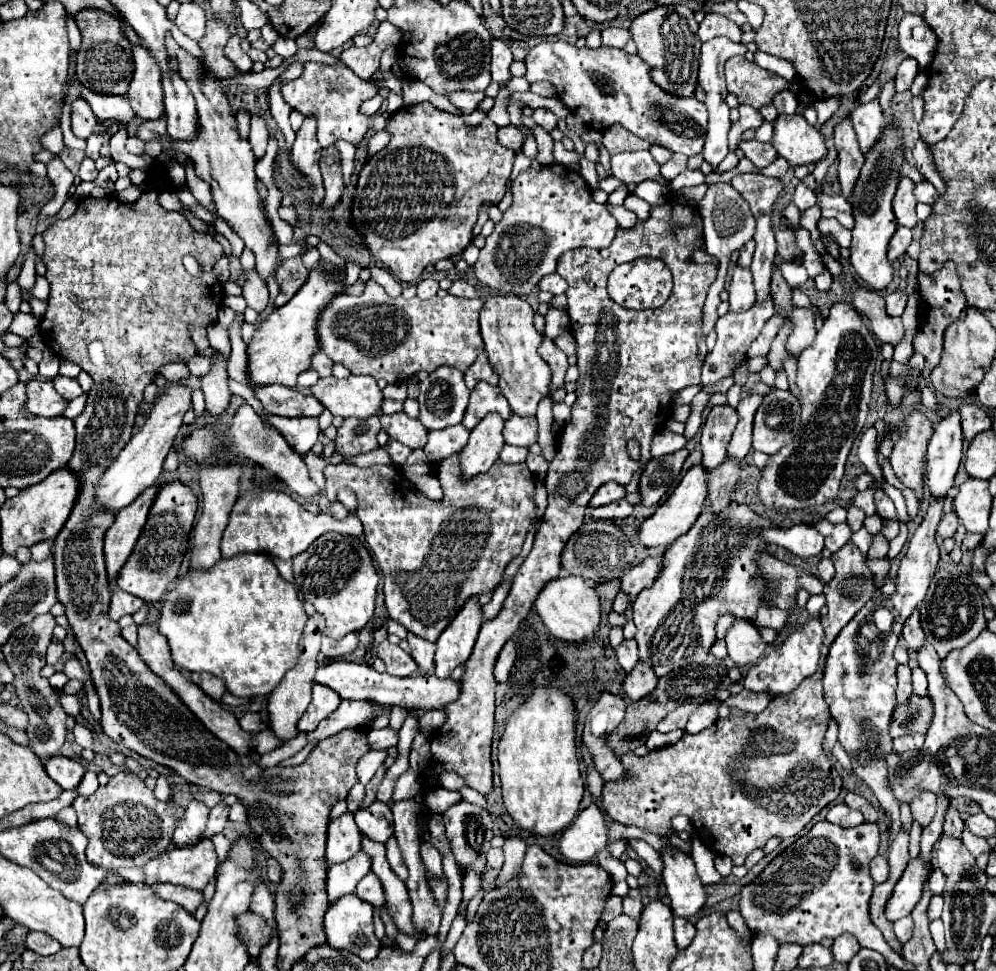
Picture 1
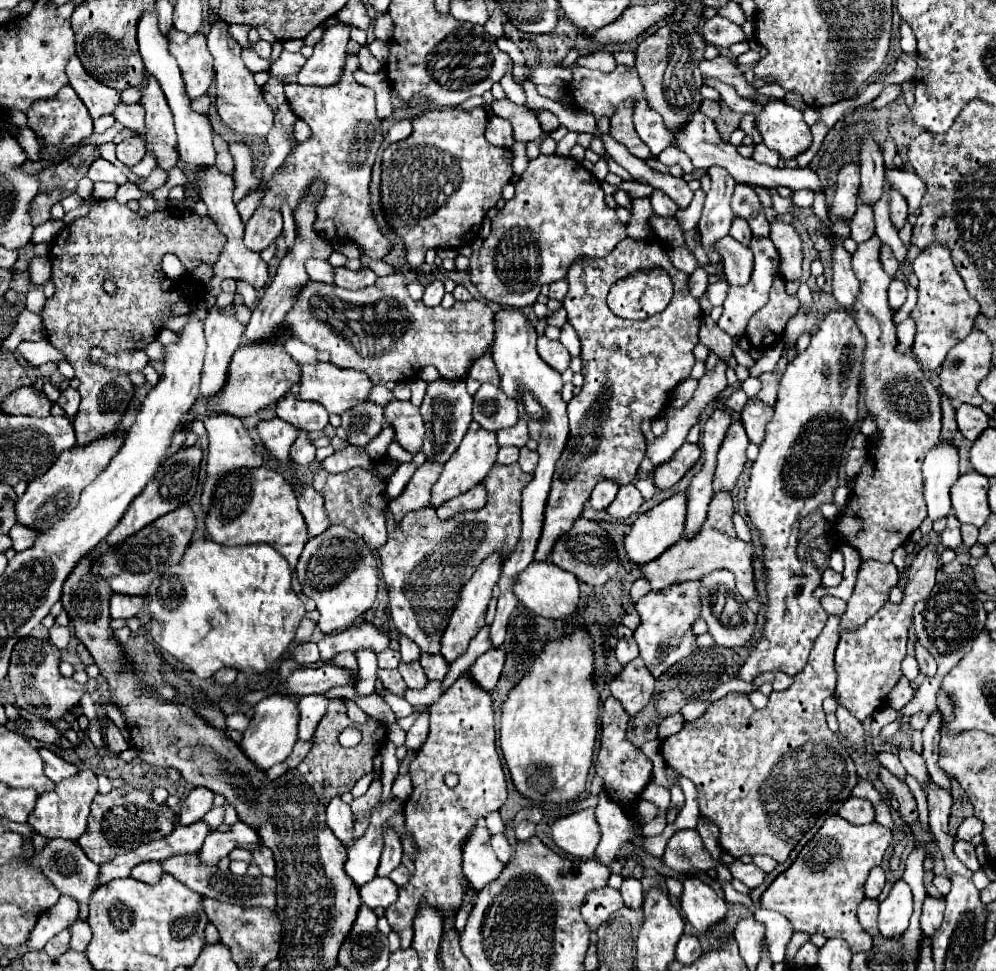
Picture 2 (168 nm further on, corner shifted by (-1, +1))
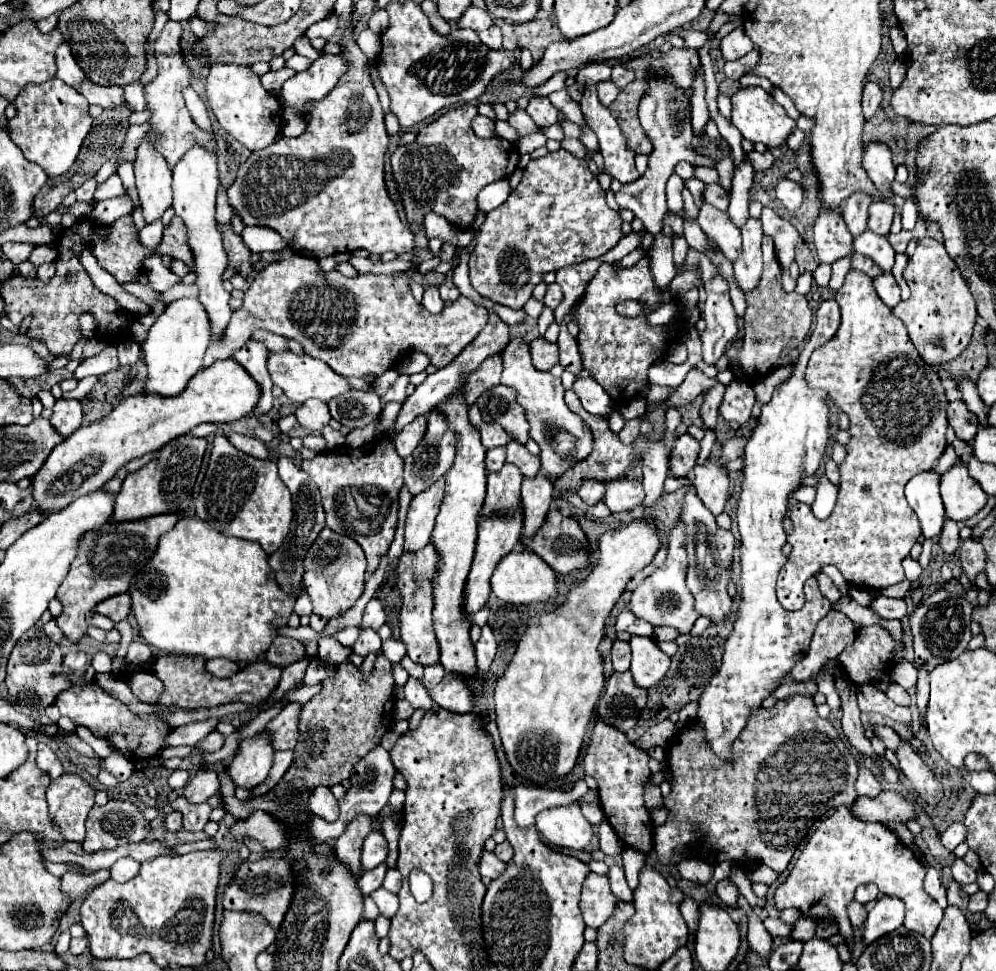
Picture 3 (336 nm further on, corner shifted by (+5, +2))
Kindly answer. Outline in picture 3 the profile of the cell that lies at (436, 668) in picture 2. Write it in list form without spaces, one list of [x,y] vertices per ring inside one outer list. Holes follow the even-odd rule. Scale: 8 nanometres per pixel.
[[[434,663],[434,665],[426,665],[424,667],[424,677],[422,677],[422,683],[424,683],[424,687],[430,691],[436,683],[440,683],[442,681],[442,677],[444,677],[444,667],[442,667],[442,663]]]

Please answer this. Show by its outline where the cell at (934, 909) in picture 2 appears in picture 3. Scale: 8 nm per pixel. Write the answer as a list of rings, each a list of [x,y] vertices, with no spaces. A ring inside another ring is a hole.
[[[838,807],[834,815],[826,817],[816,827],[798,861],[790,869],[790,875],[774,891],[774,907],[778,911],[796,909],[818,923],[836,923],[838,933],[844,937],[844,945],[852,951],[854,935],[846,911],[848,903],[854,899],[858,885],[876,883],[884,895],[900,897],[906,903],[904,927],[930,939],[942,921],[942,909],[924,891],[924,875],[924,865],[920,865],[914,853],[904,847],[886,827],[880,823],[862,823],[850,815],[848,807]]]

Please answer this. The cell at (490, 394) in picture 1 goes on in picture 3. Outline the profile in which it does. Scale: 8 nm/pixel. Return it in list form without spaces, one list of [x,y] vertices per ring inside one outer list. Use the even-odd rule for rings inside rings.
[[[496,385],[488,391],[484,391],[476,405],[480,407],[484,423],[500,423],[516,441],[526,443],[528,441],[528,423],[522,415],[522,407],[516,403],[514,389]]]

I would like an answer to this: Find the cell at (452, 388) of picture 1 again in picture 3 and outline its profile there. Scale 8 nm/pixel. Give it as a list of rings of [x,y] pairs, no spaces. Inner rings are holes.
[[[432,409],[426,415],[426,419],[428,419],[428,429],[424,433],[424,439],[414,449],[414,453],[404,459],[404,481],[406,481],[412,495],[424,491],[436,479],[440,479],[452,467],[454,453],[456,453],[456,433],[450,429],[450,425],[446,421],[446,415],[442,411],[438,411],[438,409]]]

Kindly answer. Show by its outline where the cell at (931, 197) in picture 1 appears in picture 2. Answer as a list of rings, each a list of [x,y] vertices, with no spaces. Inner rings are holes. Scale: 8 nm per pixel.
[[[886,168],[886,182],[906,198],[906,202],[912,210],[918,208],[924,192],[926,192],[926,184],[916,174]]]

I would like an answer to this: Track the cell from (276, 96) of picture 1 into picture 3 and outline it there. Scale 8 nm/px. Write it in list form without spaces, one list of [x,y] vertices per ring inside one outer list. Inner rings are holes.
[[[244,227],[242,231],[242,239],[246,243],[246,247],[252,251],[252,253],[264,253],[264,251],[280,251],[286,247],[286,241],[270,231],[268,227]]]

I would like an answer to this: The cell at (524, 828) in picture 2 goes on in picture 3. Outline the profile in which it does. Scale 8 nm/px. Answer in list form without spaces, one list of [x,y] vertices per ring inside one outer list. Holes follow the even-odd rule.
[[[580,779],[570,791],[559,791],[520,783],[514,789],[514,821],[518,827],[532,827],[540,811],[574,803],[588,791],[586,783]]]

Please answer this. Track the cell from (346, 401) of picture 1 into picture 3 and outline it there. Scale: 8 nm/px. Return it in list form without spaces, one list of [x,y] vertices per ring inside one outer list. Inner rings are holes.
[[[284,351],[284,353],[278,353],[278,355],[270,353],[268,371],[270,371],[272,383],[278,385],[284,391],[284,395],[294,403],[304,403],[306,399],[312,399],[312,397],[328,403],[330,399],[350,391],[350,385],[348,385],[346,377],[334,373],[326,363],[320,363],[318,359],[314,359],[310,355],[296,355],[292,351]]]

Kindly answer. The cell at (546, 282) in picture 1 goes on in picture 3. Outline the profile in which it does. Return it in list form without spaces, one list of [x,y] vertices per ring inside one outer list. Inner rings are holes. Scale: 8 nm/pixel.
[[[552,283],[548,285],[548,291],[546,291],[546,297],[544,297],[544,305],[556,309],[556,305],[562,301],[562,289],[558,283]]]

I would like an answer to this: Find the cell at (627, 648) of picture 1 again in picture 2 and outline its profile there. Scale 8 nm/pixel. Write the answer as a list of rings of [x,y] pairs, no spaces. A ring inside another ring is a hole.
[[[620,638],[616,644],[616,658],[622,666],[626,666],[632,658],[638,658],[638,648],[634,638]]]

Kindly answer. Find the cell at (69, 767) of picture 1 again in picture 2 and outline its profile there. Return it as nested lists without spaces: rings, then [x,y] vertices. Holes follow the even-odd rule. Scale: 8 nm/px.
[[[40,748],[40,756],[44,758],[44,766],[46,766],[46,776],[52,780],[52,782],[60,782],[64,778],[70,778],[78,772],[78,768],[66,760],[62,760],[60,756],[56,756],[52,750],[48,748]]]

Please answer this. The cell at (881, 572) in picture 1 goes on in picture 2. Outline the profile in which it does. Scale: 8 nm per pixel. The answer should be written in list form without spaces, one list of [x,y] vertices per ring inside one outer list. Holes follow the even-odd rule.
[[[866,562],[858,570],[858,582],[848,608],[840,618],[840,630],[854,632],[868,618],[872,618],[886,602],[890,590],[898,584],[898,570],[894,564]]]

